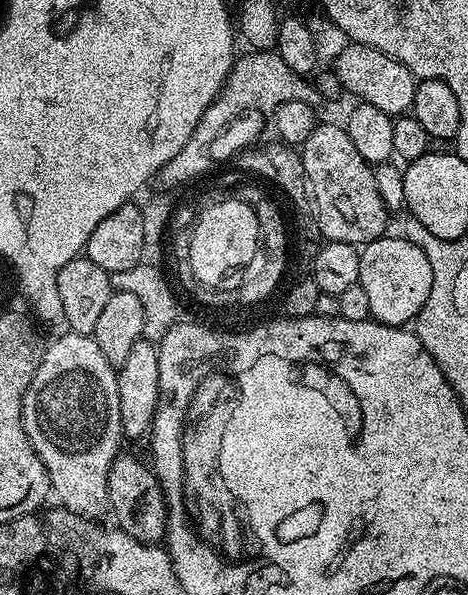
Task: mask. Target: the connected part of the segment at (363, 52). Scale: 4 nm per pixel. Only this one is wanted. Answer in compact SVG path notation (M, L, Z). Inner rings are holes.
M349 42L345 46L333 63L333 69L347 94L351 93L354 99L367 102L391 116L401 116L412 109L417 79L405 65L369 45Z

